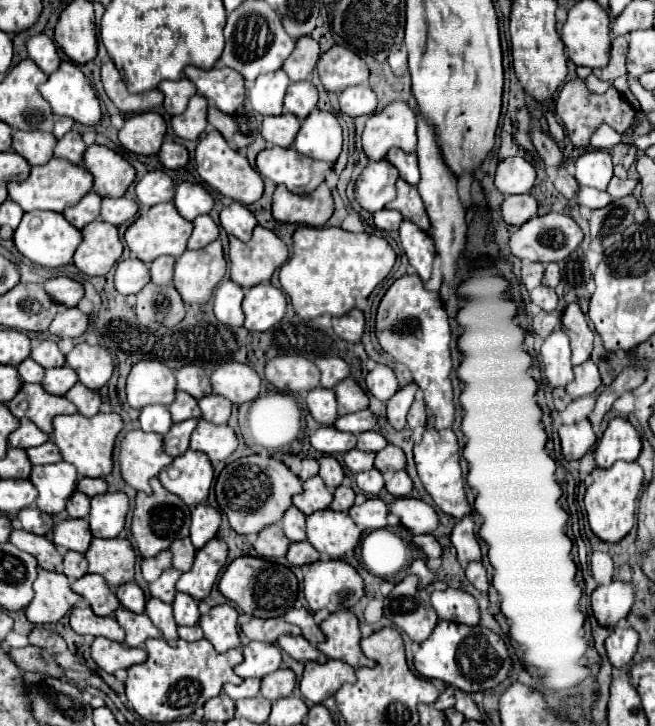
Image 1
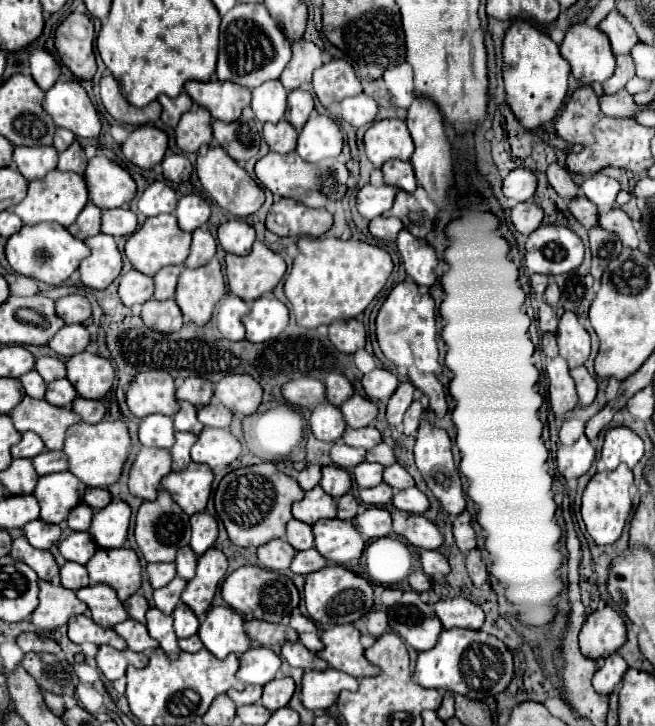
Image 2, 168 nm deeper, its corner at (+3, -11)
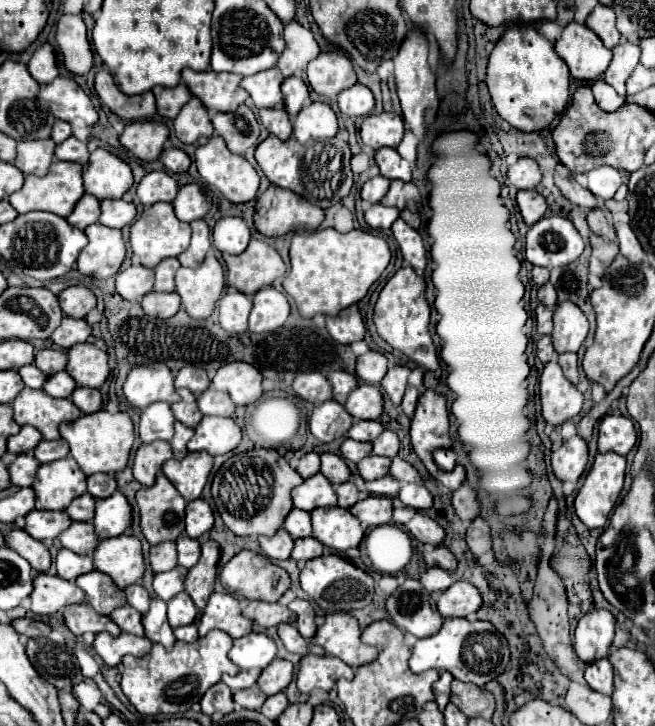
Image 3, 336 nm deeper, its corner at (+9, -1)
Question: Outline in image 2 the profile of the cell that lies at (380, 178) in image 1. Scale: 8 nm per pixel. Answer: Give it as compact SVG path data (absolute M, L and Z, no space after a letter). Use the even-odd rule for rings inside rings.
M366 184L366 186L362 186L358 190L358 200L356 200L358 212L368 220L382 216L384 212L388 212L392 208L396 192L398 192L398 188L388 186L388 184L382 184L382 186Z

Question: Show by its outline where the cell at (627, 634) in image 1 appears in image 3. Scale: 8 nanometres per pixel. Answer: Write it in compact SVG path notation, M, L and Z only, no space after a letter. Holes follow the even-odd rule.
M600 658L598 662L592 662L586 666L584 672L586 682L590 684L592 690L600 694L612 694L612 678L614 678L614 668L610 666L608 658Z

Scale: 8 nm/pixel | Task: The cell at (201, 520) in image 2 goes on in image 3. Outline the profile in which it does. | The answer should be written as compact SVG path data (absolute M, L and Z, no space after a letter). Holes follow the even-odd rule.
M202 498L186 506L186 532L190 538L200 538L202 534L210 532L212 524L214 524L212 508Z

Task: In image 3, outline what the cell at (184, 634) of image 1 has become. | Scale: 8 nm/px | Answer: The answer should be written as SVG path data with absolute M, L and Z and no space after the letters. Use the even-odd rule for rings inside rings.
M188 624L188 626L180 626L180 628L174 628L174 636L182 642L196 642L198 640L198 630L196 630L196 624Z

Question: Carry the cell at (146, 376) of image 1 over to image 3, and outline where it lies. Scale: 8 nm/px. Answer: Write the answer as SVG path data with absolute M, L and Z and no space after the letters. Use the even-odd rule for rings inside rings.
M162 362L134 366L124 382L124 396L134 408L146 408L152 402L178 402L172 372Z

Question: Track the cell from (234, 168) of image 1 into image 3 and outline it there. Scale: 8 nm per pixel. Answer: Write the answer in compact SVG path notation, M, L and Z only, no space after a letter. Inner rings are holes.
M214 136L214 138L208 140L208 144L198 146L194 160L196 160L196 168L198 168L200 176L202 176L202 180L208 186L212 186L218 192L222 192L222 196L226 200L230 200L232 204L244 204L244 202L250 202L250 200L256 198L258 184L260 184L258 172L252 168L252 164L246 158L242 158L238 154L232 154L226 148L226 144L222 142L220 136Z

